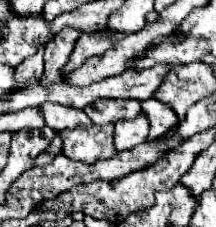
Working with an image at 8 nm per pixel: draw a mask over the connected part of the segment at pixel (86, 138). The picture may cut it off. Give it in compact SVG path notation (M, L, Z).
M113 125L107 127L77 127L75 131L61 131L63 155L75 161L97 161L115 155L115 145L111 143Z

